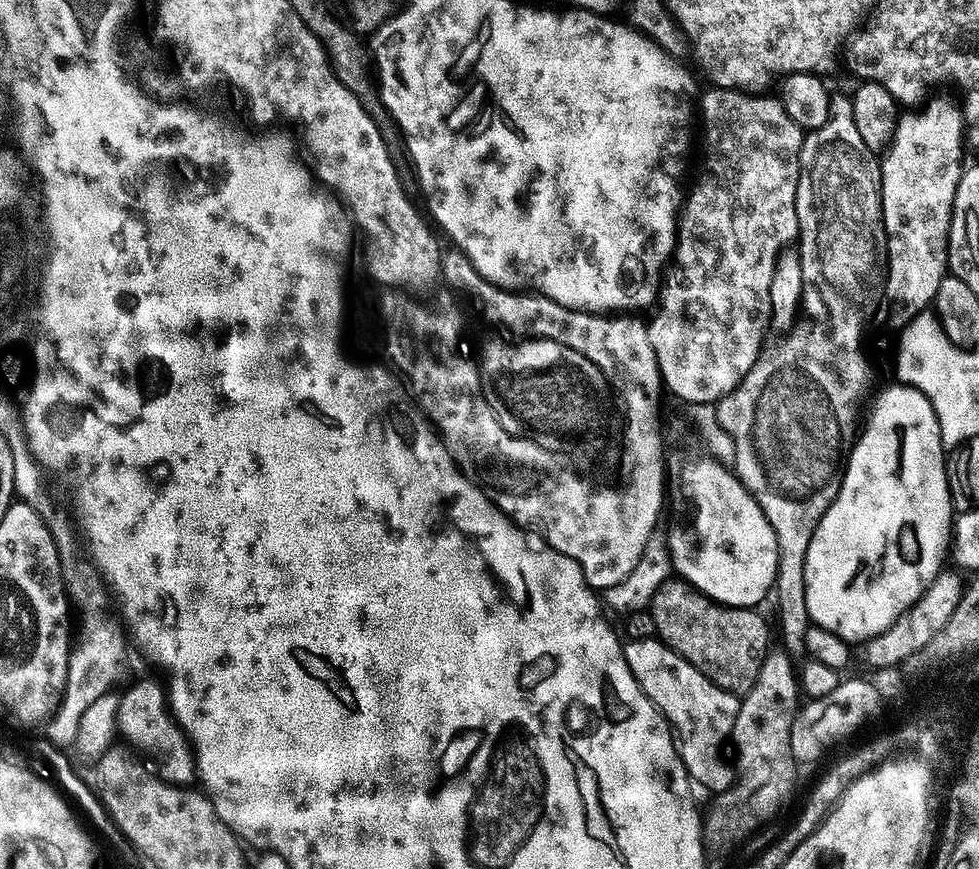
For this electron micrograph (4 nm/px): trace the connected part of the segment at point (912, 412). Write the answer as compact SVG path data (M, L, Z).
M892 382L889 388L884 388L876 396L876 405L868 412L868 421L863 421L858 435L846 456L844 477L840 483L838 494L834 502L826 510L826 514L818 522L814 534L810 538L808 553L804 559L802 583L806 586L806 606L808 619L817 628L825 628L838 638L849 642L867 642L882 634L891 626L903 612L908 612L910 606L918 600L925 590L934 582L934 578L945 567L944 556L949 555L950 541L954 527L954 511L952 512L954 497L948 488L948 470L946 467L946 449L940 440L938 418L934 414L934 406L930 404L926 394L912 388L909 384Z

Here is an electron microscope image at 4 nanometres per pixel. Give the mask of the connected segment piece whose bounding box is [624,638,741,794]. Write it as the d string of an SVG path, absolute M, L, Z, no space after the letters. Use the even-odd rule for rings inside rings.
M659 638L629 639L624 644L624 657L626 658L626 666L630 666L638 686L644 691L646 698L650 698L650 702L654 702L656 709L672 725L672 731L678 737L680 757L686 766L689 777L699 787L701 784L702 787L709 788L712 794L728 791L734 784L734 768L729 761L728 764L724 761L724 744L726 748L736 721L736 715L740 709L741 697L735 696L732 692L723 692L714 681L706 678L706 674L699 672L693 664L686 662L686 658L682 658Z

